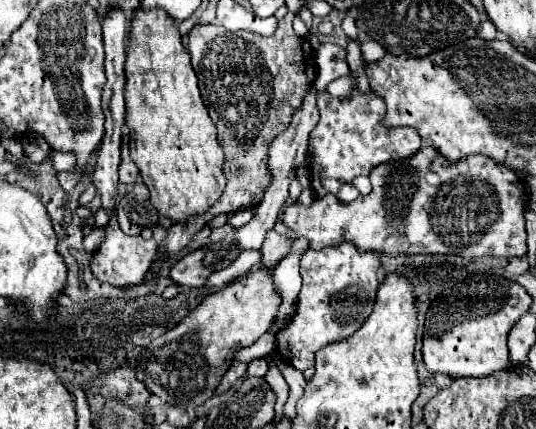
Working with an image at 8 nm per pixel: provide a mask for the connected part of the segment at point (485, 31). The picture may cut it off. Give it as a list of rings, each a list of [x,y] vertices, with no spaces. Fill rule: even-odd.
[[[483,16],[481,24],[477,26],[477,34],[475,34],[475,36],[483,38],[483,40],[493,40],[493,38],[495,38],[495,34],[497,34],[497,30],[495,30],[493,22],[491,22],[487,16]]]

